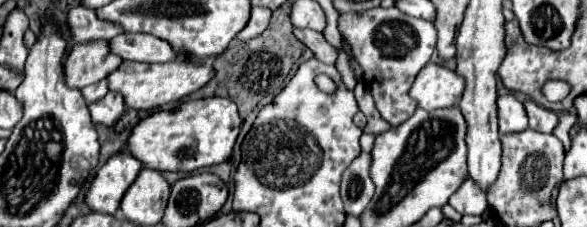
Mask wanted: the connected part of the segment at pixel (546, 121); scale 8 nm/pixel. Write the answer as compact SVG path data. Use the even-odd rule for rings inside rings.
M529 98L523 102L523 106L525 106L527 116L529 116L529 128L533 128L537 132L553 132L553 128L557 126L557 114L555 112L539 106L537 102L533 102Z

